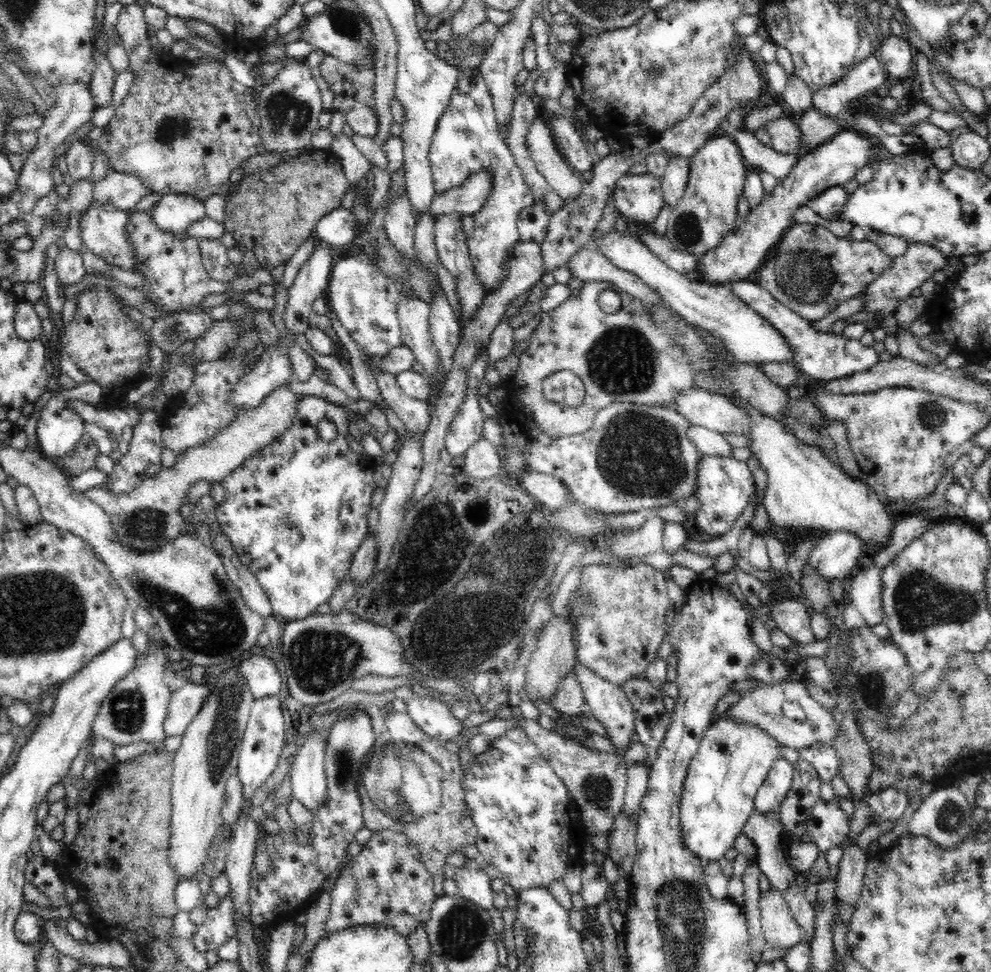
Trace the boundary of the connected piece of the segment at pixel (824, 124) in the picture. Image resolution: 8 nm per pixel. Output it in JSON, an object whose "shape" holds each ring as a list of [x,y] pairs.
{"shape":[[[814,108],[808,110],[806,114],[802,115],[798,122],[798,129],[802,135],[802,148],[800,151],[805,151],[808,147],[815,149],[823,145],[826,138],[833,138],[840,130],[840,118],[826,118],[822,116]]]}

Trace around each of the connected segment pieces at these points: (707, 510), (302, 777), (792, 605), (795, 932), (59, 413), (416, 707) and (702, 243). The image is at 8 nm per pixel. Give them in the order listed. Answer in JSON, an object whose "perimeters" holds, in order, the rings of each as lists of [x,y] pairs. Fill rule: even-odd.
{"perimeters":[[[[703,455],[698,464],[698,486],[694,495],[700,499],[700,510],[690,516],[692,527],[708,535],[721,537],[756,498],[756,485],[746,462],[733,457]]],[[[312,732],[306,742],[298,748],[292,764],[292,790],[310,813],[316,813],[327,804],[327,782],[325,769],[324,739],[318,732]]],[[[784,598],[769,602],[771,616],[777,628],[784,631],[787,636],[799,644],[812,644],[816,637],[811,629],[812,611],[806,608],[797,598],[784,600]]],[[[770,888],[758,901],[761,929],[767,946],[789,948],[800,944],[802,932],[782,891]]],[[[60,391],[42,408],[36,434],[39,452],[48,460],[58,463],[81,440],[85,420],[68,405]]],[[[410,696],[406,700],[406,712],[430,738],[443,744],[448,740],[456,742],[462,734],[462,721],[454,716],[448,705],[432,697]]],[[[710,130],[702,146],[690,157],[690,174],[682,198],[672,207],[666,238],[674,249],[701,257],[722,244],[737,228],[738,200],[743,195],[748,166],[740,152],[740,142],[725,132]]]]}

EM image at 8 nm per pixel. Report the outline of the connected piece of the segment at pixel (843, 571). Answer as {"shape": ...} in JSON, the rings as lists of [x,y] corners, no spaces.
{"shape":[[[842,530],[821,537],[809,552],[810,563],[822,577],[848,582],[858,565],[858,560],[868,554],[860,536]]]}

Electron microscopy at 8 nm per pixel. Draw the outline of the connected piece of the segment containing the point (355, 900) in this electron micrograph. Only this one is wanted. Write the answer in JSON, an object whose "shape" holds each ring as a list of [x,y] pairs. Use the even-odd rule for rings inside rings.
{"shape":[[[374,832],[370,840],[363,844],[362,850],[352,859],[350,866],[344,869],[331,887],[331,906],[325,933],[342,932],[354,926],[390,926],[398,930],[399,934],[407,938],[417,930],[418,926],[426,926],[434,901],[438,898],[433,889],[434,881],[431,873],[426,869],[419,849],[409,842],[409,839],[400,832]]]}

